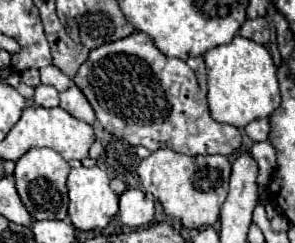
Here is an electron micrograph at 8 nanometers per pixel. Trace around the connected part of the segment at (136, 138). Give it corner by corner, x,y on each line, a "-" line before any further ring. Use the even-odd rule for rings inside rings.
134,31
120,41
92,49
74,83
92,105
100,125
130,145
144,145
150,151
168,147
190,157
230,157
240,151
240,129
212,119
194,71
182,59
160,53
146,33

